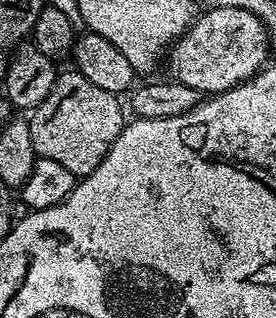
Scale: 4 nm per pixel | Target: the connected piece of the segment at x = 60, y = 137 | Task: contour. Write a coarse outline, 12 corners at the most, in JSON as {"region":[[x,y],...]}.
{"region":[[76,71],[29,114],[38,157],[92,175],[124,128]]}

